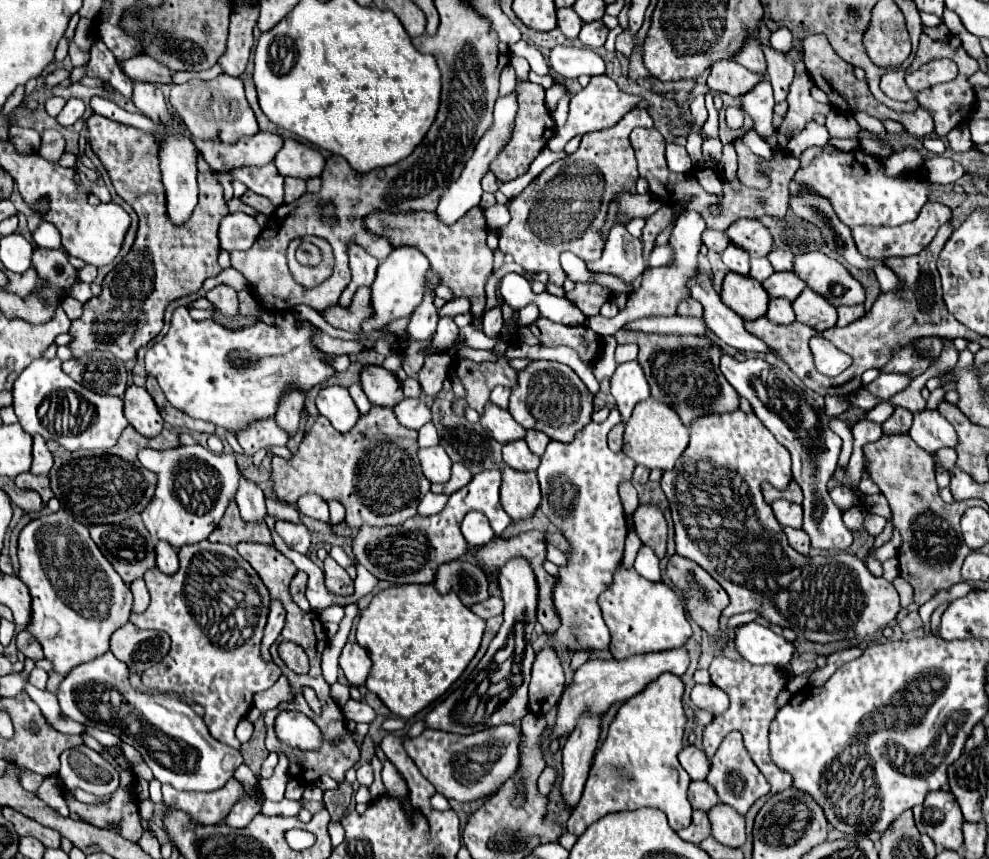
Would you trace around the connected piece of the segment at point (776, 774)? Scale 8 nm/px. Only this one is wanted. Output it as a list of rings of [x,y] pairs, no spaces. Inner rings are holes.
[[[714,656],[708,670],[710,670],[712,682],[728,692],[730,708],[724,714],[716,716],[704,728],[704,752],[706,752],[706,756],[710,758],[716,752],[716,748],[720,746],[720,742],[724,740],[724,736],[728,732],[738,730],[744,738],[744,746],[746,746],[748,754],[752,756],[754,764],[760,768],[760,772],[768,780],[768,784],[772,788],[770,794],[778,794],[778,792],[790,788],[792,778],[786,772],[782,772],[780,768],[776,768],[768,756],[768,726],[774,720],[774,714],[778,710],[774,700],[776,700],[778,692],[784,688],[782,670],[776,666],[752,666],[746,660],[728,660],[724,656]]]

